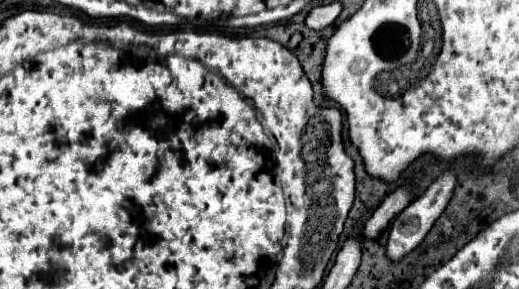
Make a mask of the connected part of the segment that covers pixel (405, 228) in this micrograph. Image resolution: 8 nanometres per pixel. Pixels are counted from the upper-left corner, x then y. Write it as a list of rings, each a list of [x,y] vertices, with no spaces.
[[[446,171],[444,175],[440,175],[428,189],[424,195],[420,195],[416,201],[412,201],[394,221],[392,221],[392,229],[390,229],[390,237],[388,237],[388,245],[386,245],[386,257],[390,261],[400,261],[404,259],[404,255],[408,255],[410,251],[414,251],[422,239],[426,237],[426,233],[430,231],[430,227],[434,225],[434,221],[440,217],[440,213],[446,209],[450,197],[452,197],[452,189],[456,185],[456,177],[452,171]]]

